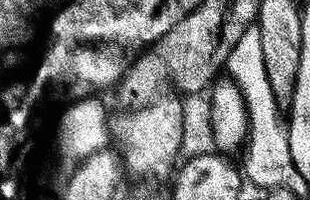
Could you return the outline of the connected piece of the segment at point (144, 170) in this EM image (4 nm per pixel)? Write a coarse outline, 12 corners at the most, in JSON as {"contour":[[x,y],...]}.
{"contour":[[162,95],[117,112],[110,137],[144,181],[169,176],[184,105]]}

